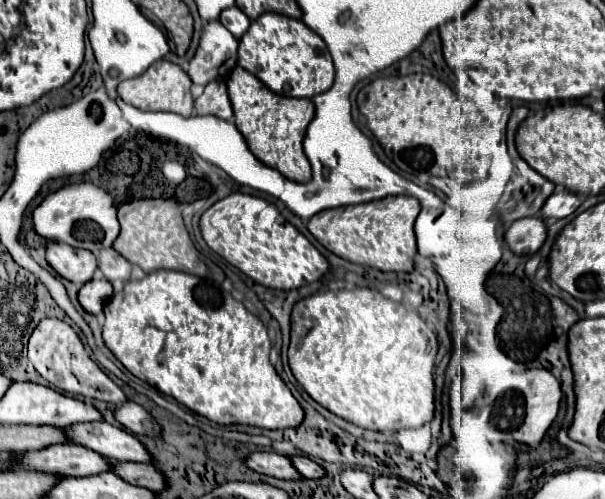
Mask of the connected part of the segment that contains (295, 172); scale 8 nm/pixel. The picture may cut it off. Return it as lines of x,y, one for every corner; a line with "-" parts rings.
236,67
230,73
226,85
234,109
234,123
238,131
244,135
256,159
280,171
284,177
292,181
306,183
312,177
312,171
310,171
310,161
304,155
302,141
308,123
314,119
314,103
310,99
290,99
272,93
258,77
254,77
242,67

